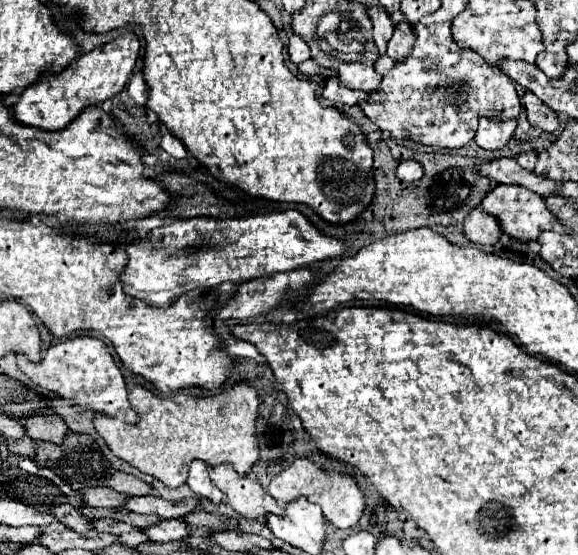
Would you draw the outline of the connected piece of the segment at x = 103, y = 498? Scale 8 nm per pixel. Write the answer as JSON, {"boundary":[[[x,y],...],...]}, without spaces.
{"boundary":[[[87,487],[83,489],[83,497],[91,507],[123,507],[127,501],[127,495],[117,493],[109,487]]]}

